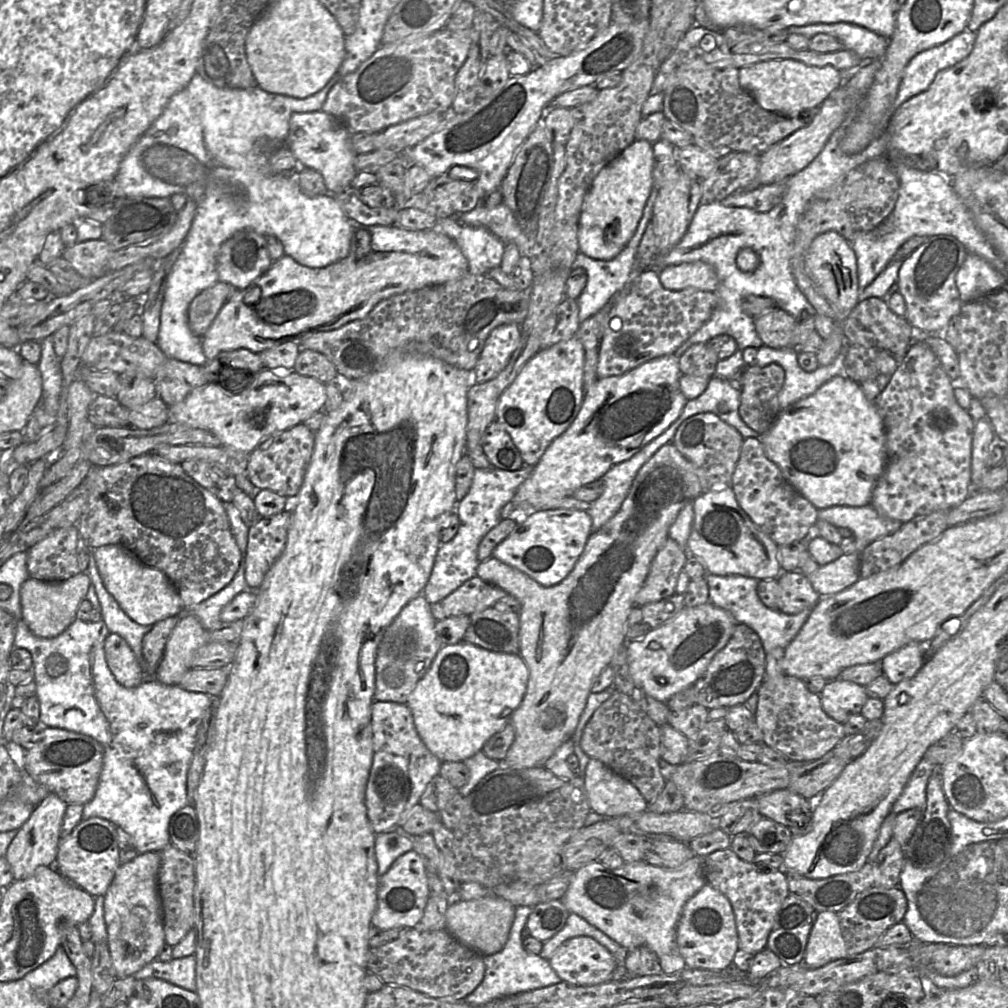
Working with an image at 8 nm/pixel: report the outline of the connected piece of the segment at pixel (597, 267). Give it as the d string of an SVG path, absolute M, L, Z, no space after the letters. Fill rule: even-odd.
M653 180L652 190L644 206L643 215L638 223L635 233L616 257L611 260L599 260L591 258L583 254L582 252L579 252L577 254L571 268L583 268L587 273L587 284L584 290L579 295L579 297L576 299L579 307L578 318L580 323L582 323L589 317L596 314L599 310L601 310L608 303L611 297L616 292L621 290L626 284L633 268L639 244L643 237L645 229L652 218L654 203L657 198L657 194L658 188L656 188L656 183Z

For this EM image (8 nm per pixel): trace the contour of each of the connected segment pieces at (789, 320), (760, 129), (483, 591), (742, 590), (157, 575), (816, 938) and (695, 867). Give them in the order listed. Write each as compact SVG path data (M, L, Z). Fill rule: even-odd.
M775 307L752 318L763 345L774 349L792 347L797 320L787 311Z
M736 68L676 72L675 76L667 79L666 88L662 94L663 109L661 113L663 116L688 132L693 137L696 146L717 159L738 152L761 154L773 144L804 127L814 113L813 111L805 117L787 117L763 109L753 96L740 86L739 70Z
M475 576L464 582L443 600L431 604L431 612L436 621L452 616L481 612L508 595L504 590Z
M707 573L706 581L709 588L709 602L728 611L735 621L752 628L760 637L765 653L775 647L785 649L796 637L808 619L812 609L806 609L798 614L785 614L778 609L771 609L763 604L757 594L759 580L741 575L720 576Z
M108 544L93 550L106 589L133 621L144 626L152 626L165 618L187 613L177 589L161 570L143 564L117 544Z
M819 912L808 938L803 960L805 966L816 969L847 956L838 913Z
M695 855L694 857L686 861L682 866L677 868L661 868L658 866L651 865L646 861L637 861L631 863L625 862L621 867L617 869L610 869L604 866L600 861L594 861L586 864L585 866L579 868L574 872L569 887L564 896L561 898L561 900L570 913L575 913L580 917L584 918L586 921L601 930L603 933L605 933L615 942L620 944L622 947L626 948L628 951L640 946L646 946L650 948L657 955L661 972L663 974L674 974L686 967L686 962L680 955L678 950L676 942L676 928L681 917L683 908L687 901L692 898L703 887L704 884L706 884L706 880L704 877L703 858L704 857L699 857Z

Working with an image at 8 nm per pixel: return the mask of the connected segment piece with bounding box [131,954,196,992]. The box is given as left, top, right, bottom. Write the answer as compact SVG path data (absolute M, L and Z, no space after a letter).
M195 954L173 958L167 962L155 959L131 976L136 980L157 978L191 992L196 992L195 966Z

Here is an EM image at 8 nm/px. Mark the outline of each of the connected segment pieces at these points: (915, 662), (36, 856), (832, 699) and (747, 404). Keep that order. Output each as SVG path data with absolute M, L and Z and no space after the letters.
M915 642L886 655L880 661L880 667L888 680L896 685L915 676L926 660L926 646L924 643Z
M49 793L34 809L28 820L18 829L5 853L15 881L30 877L39 866L55 862L60 842L60 828L68 804L56 794Z
M838 678L828 681L819 695L825 713L842 724L861 714L868 699L864 686Z
M778 364L747 365L738 375L741 399L739 415L761 437L779 415L779 393L785 371Z

